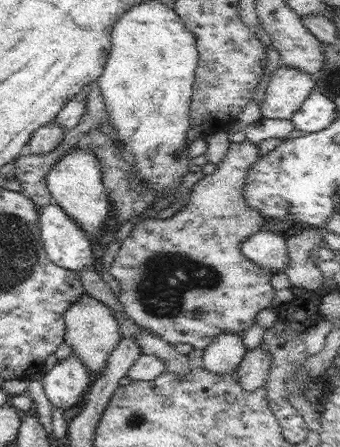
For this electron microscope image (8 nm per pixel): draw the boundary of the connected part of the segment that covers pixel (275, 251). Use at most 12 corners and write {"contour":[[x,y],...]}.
{"contour":[[263,229],[240,249],[254,264],[273,272],[288,266],[287,242]]}

